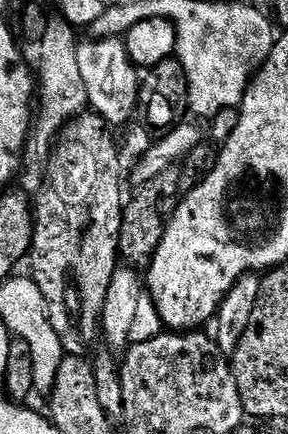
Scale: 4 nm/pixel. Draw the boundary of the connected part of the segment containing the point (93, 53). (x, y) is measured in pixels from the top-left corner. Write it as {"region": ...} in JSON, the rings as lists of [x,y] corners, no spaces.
{"region":[[[91,38],[89,42],[82,41],[78,45],[81,76],[84,77],[89,106],[101,119],[105,119],[107,124],[129,124],[132,119],[130,114],[136,111],[140,103],[139,68],[135,67],[134,62],[128,57],[126,44],[121,38]]]}

